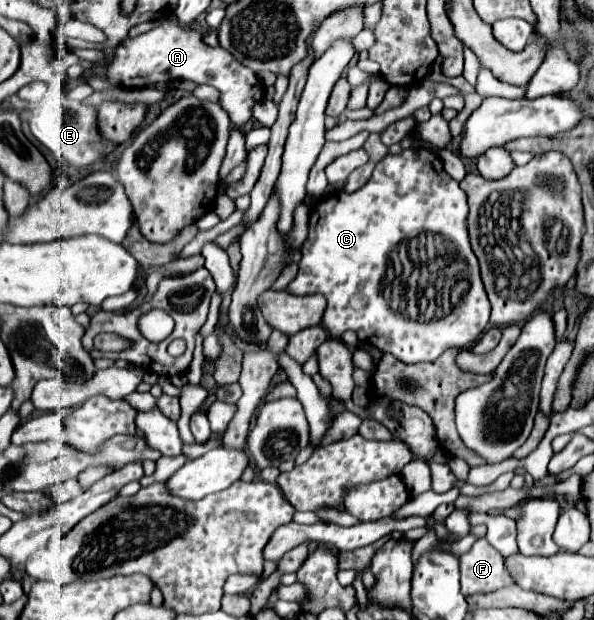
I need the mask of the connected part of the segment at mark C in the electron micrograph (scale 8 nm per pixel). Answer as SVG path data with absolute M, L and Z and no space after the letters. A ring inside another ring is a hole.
M410 147L402 155L386 155L376 163L374 173L364 187L354 193L336 191L314 203L308 221L308 237L300 249L302 259L298 261L298 273L288 283L286 291L292 295L322 293L328 301L322 315L322 325L332 337L340 337L350 329L362 343L392 353L404 363L432 361L450 347L470 347L470 343L478 341L478 337L484 333L490 319L490 307L480 279L478 259L470 249L466 217L466 193L460 189L458 181L444 171L442 159L432 149ZM412 235L418 235L416 243L410 243ZM454 243L460 247L460 255L464 257L458 255Z

